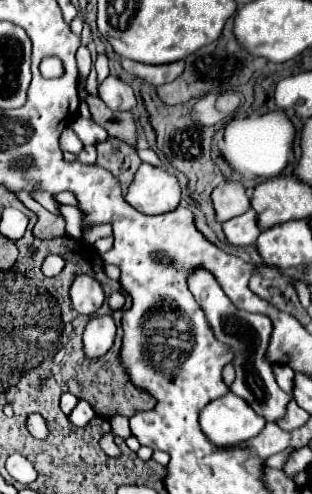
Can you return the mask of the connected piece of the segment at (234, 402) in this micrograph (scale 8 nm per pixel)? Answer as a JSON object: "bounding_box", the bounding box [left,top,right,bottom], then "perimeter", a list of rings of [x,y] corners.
{"bounding_box":[199,394,265,448],"perimeter":[[[225,394],[209,402],[199,414],[199,424],[209,442],[221,448],[239,446],[265,428],[265,420],[235,394]]]}

